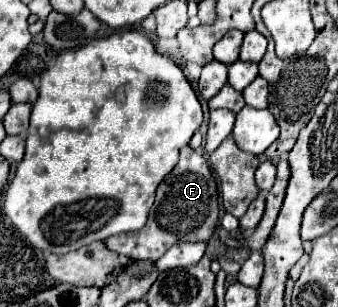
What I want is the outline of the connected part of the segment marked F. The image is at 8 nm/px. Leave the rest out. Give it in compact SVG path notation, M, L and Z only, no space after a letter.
M184 145L180 149L178 165L168 173L168 177L158 185L156 201L150 209L148 221L140 231L112 235L104 245L120 255L130 257L132 261L156 261L162 257L176 241L208 241L218 223L218 189L214 175L206 163L206 157Z

